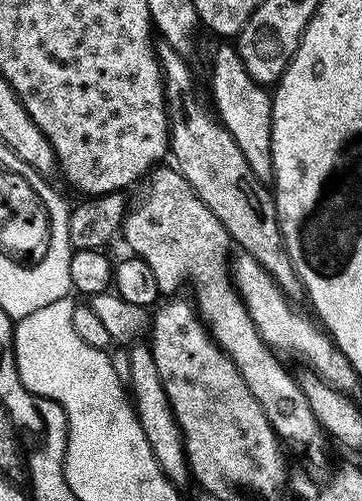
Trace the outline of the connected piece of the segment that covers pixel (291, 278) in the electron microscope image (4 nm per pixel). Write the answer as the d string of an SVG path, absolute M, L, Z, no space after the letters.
M161 43L157 45L157 62L161 65L161 78L165 84L165 109L169 113L169 147L171 161L176 169L191 183L195 195L211 207L215 219L227 227L234 246L242 254L255 259L275 279L286 297L297 303L305 297L305 288L287 255L283 243L283 231L277 218L277 202L270 186L260 181L251 171L243 151L239 151L235 139L211 112L210 106L197 98L197 81L193 69L188 65L186 54L175 51L175 47Z

